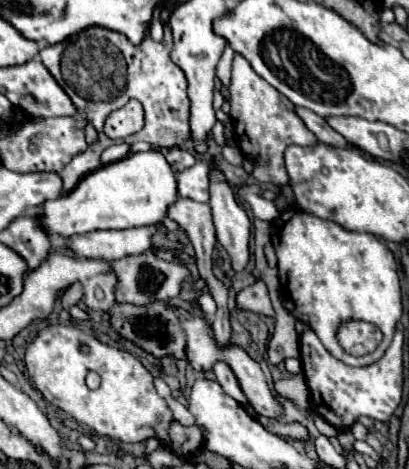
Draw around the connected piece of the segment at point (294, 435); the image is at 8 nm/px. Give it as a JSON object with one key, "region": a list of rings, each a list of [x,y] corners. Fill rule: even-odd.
{"region":[[[284,423],[280,435],[282,435],[282,437],[290,437],[290,439],[308,441],[308,431],[306,431],[306,427],[300,425],[300,423]]]}

